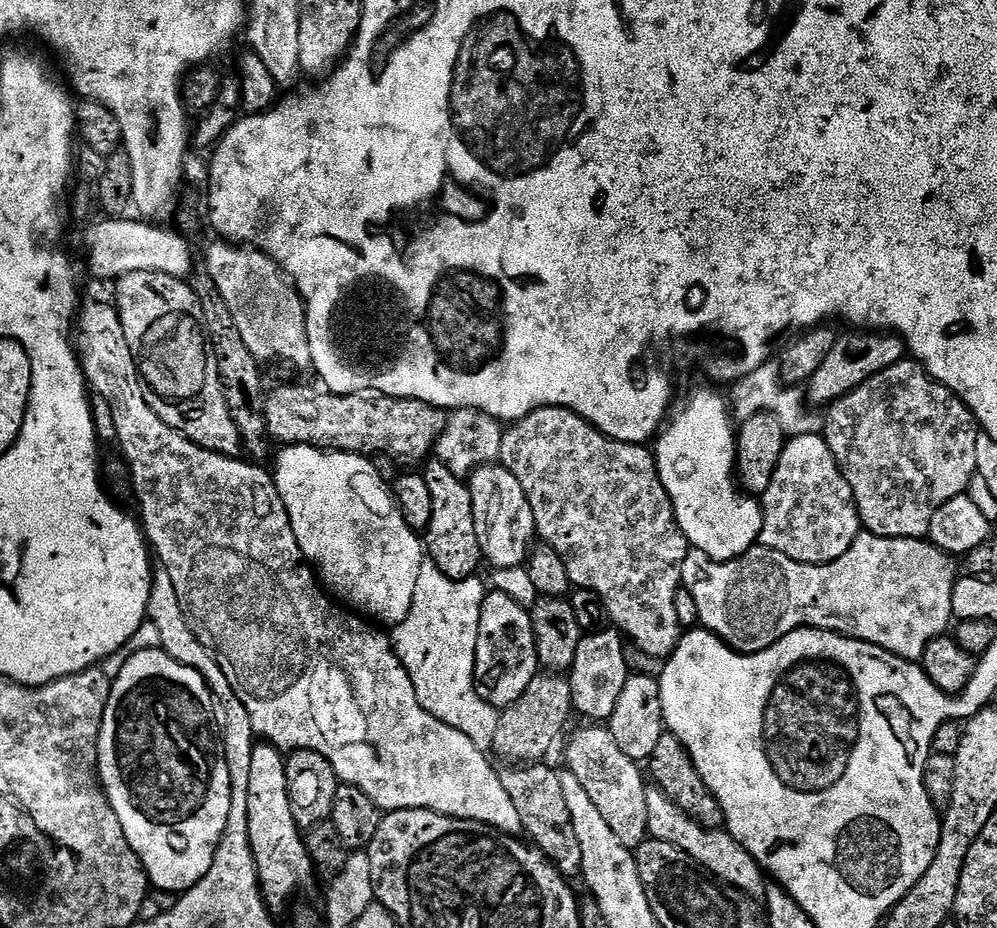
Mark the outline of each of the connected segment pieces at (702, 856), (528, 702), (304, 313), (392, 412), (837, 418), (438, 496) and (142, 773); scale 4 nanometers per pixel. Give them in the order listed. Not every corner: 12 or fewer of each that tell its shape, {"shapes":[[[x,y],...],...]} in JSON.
{"shapes":[[[649,787],[651,839],[678,846],[737,893],[764,869],[728,831],[704,828]],[[564,674],[497,715],[492,752],[540,762],[574,716]],[[210,245],[238,334],[261,362],[312,363],[308,309],[265,252]],[[284,384],[267,393],[277,445],[433,455],[445,413],[374,391]],[[915,358],[824,416],[860,523],[927,537],[977,476],[974,414]],[[443,459],[422,472],[434,514],[426,556],[446,578],[482,565],[472,489]],[[202,674],[112,681],[98,762],[153,889],[210,870],[230,766]]]}

